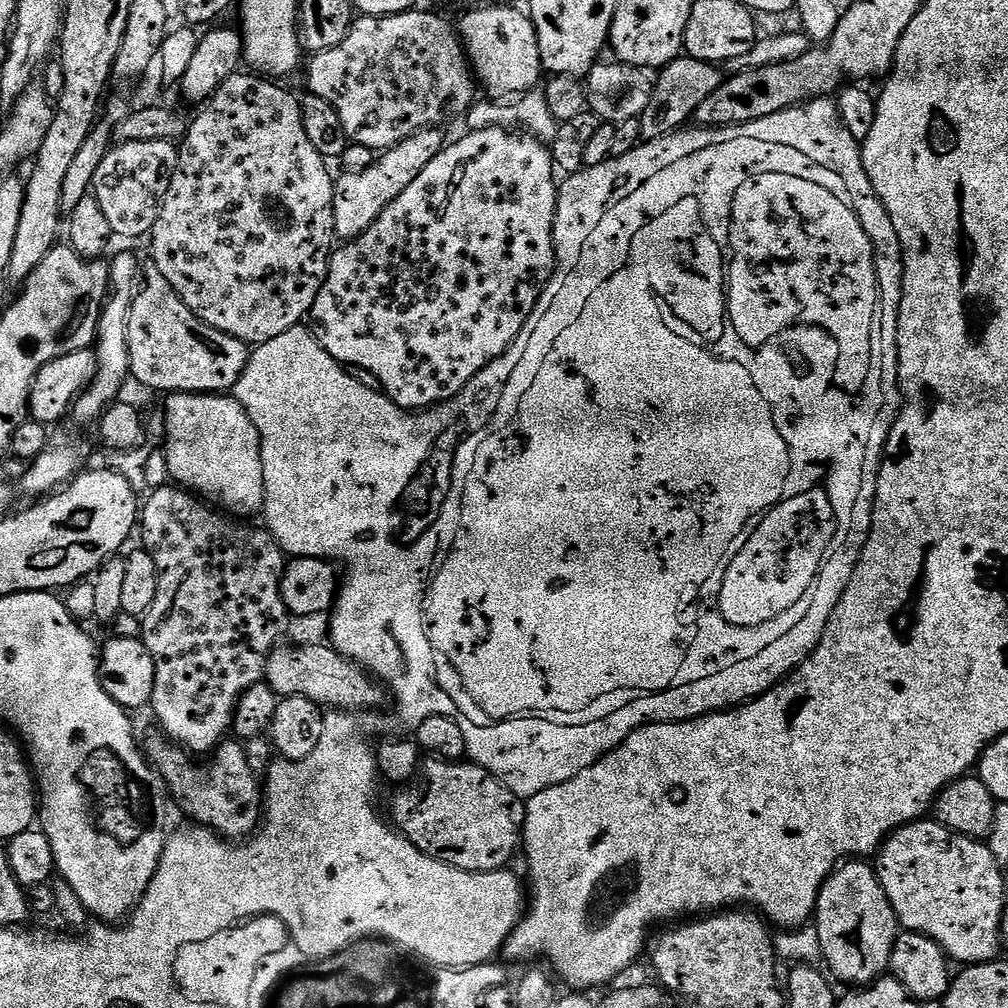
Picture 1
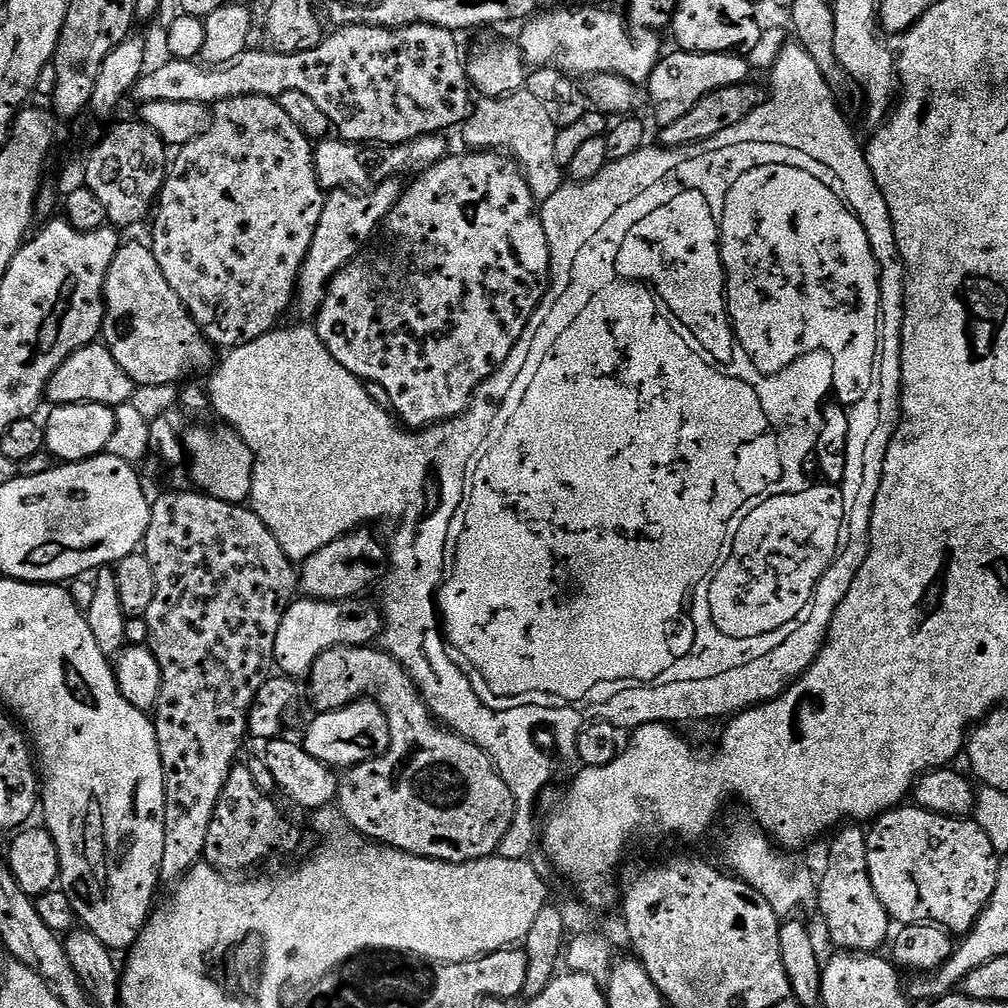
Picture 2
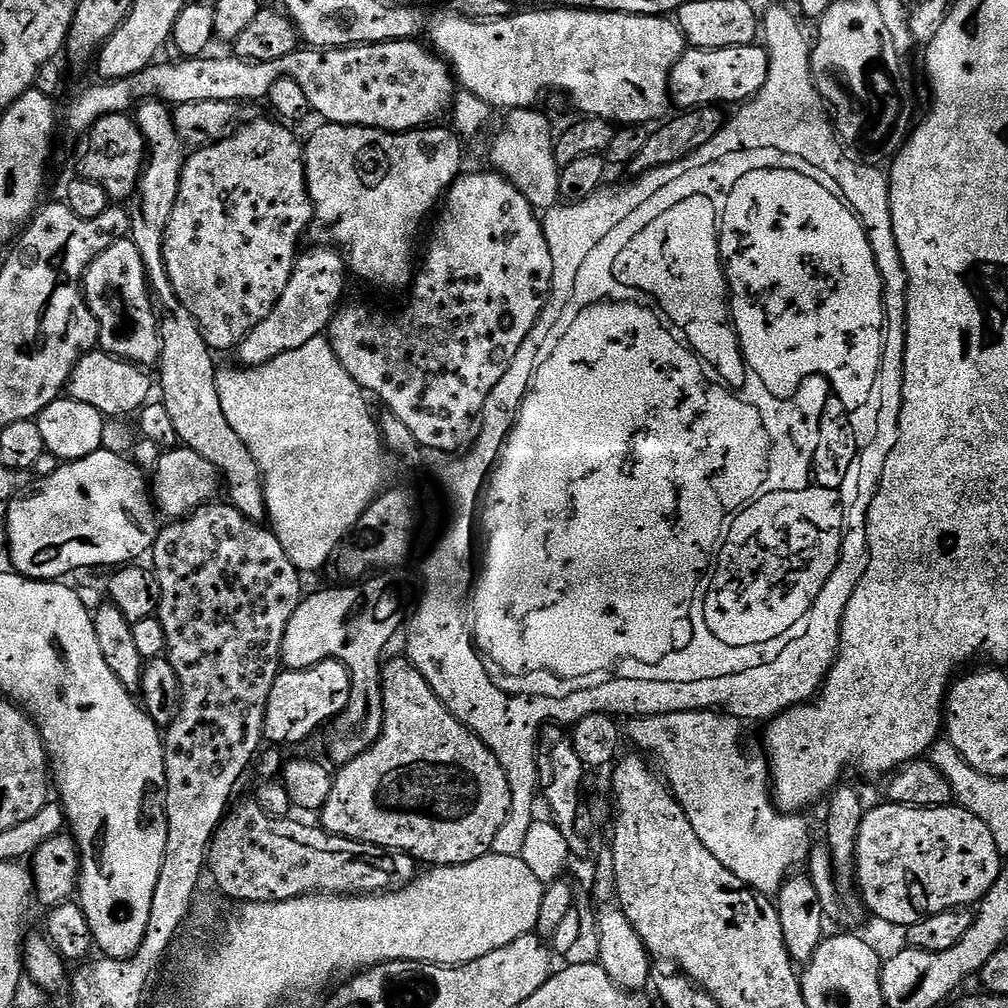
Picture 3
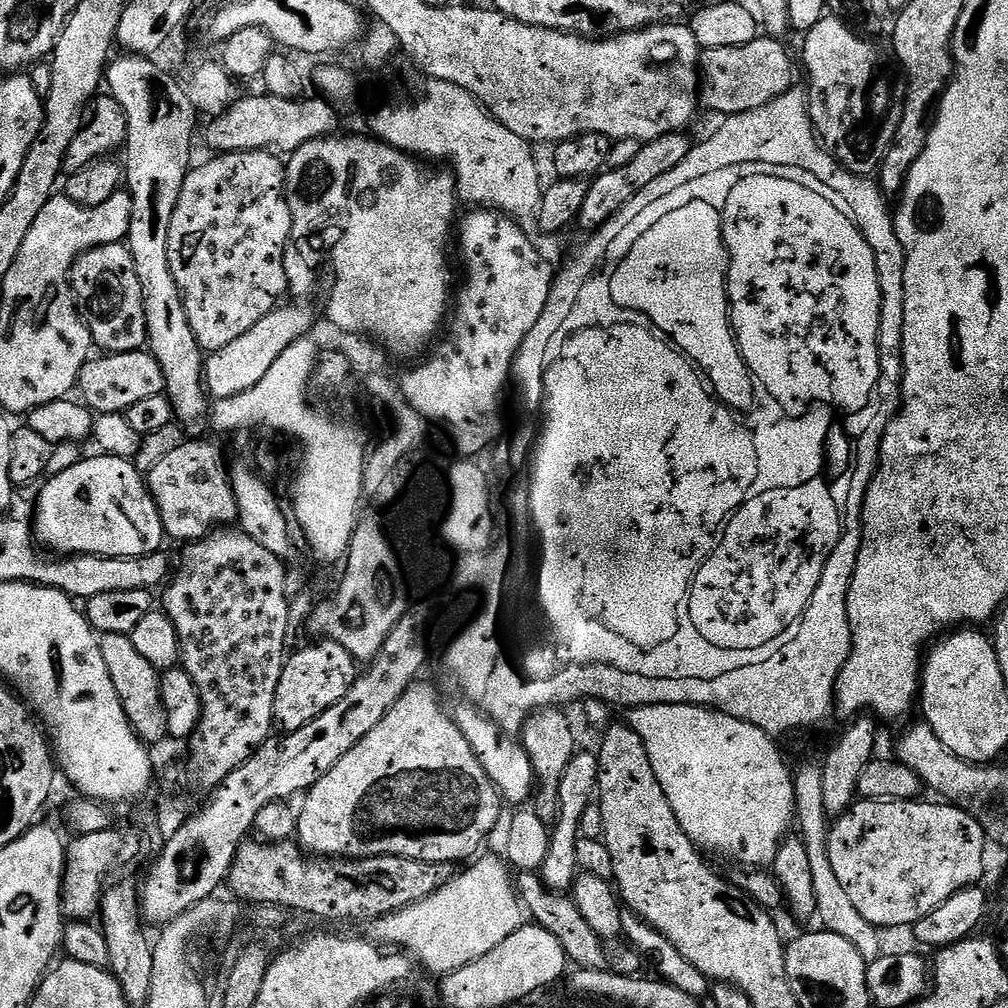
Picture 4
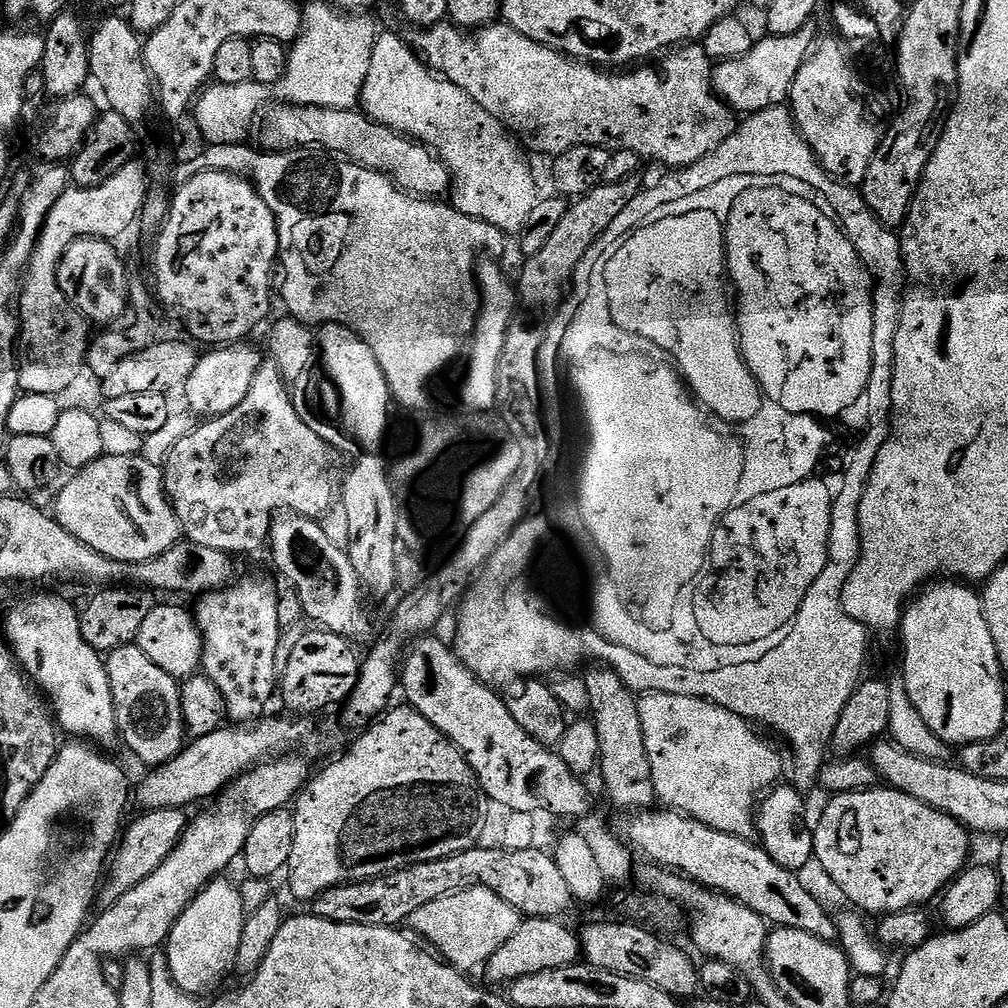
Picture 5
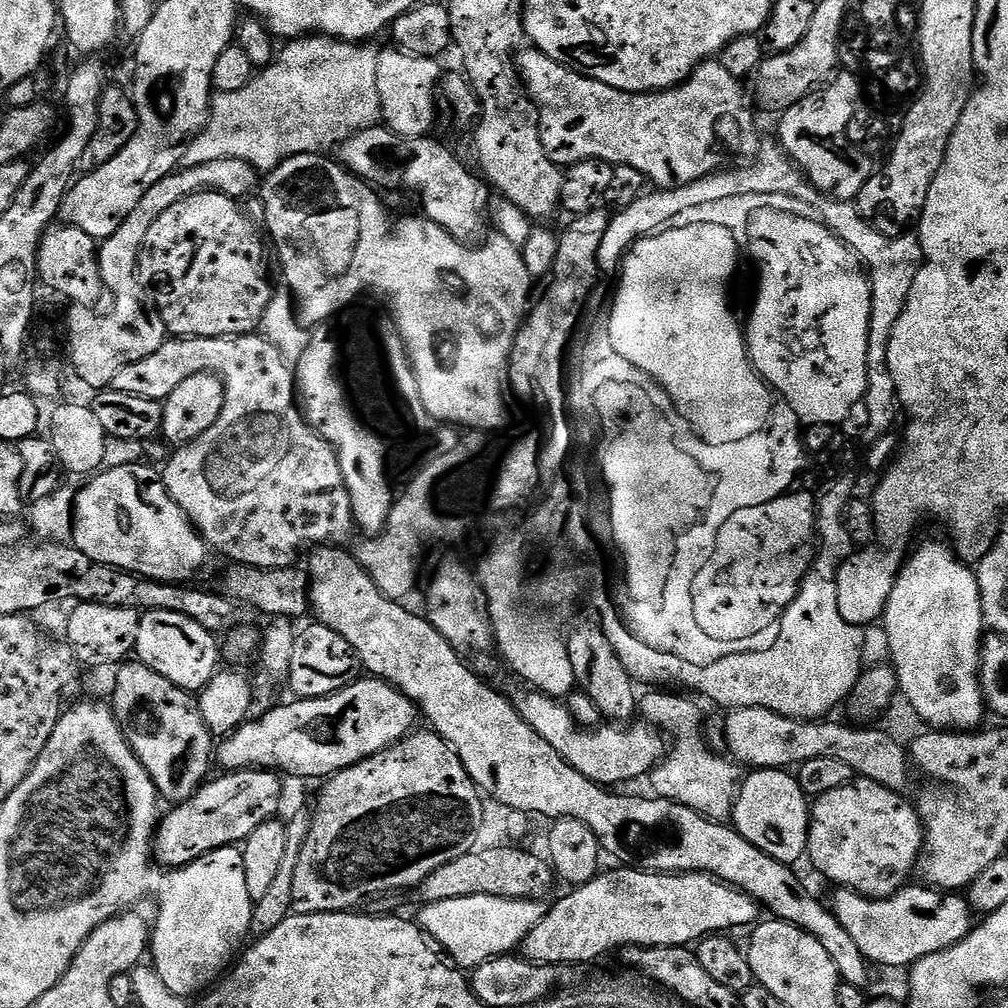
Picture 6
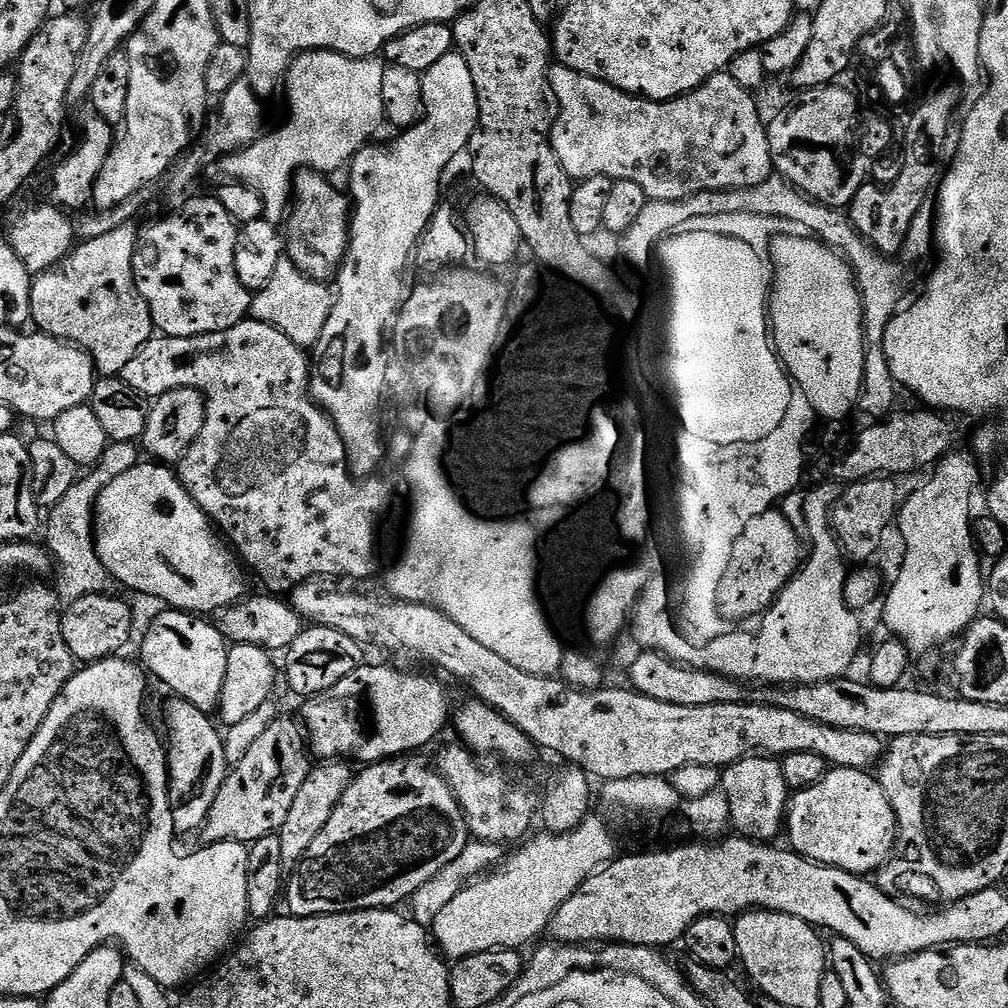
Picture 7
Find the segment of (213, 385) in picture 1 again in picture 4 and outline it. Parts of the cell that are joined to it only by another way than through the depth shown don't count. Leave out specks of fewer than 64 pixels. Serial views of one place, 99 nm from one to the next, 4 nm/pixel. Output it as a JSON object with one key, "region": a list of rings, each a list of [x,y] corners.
{"region":[[[127,243],[107,244],[84,252],[74,262],[70,279],[80,317],[101,353],[138,352],[145,347],[148,327],[142,282],[138,282],[138,270],[134,270],[134,258]]]}

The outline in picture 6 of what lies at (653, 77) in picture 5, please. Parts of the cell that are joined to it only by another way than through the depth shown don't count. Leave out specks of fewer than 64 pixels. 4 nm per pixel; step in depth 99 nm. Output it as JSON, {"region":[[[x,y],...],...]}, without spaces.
{"region":[[[536,50],[533,51],[532,56],[532,64],[528,64],[524,68],[524,76],[522,74],[522,80],[523,83],[526,85],[526,92],[527,95],[532,98],[532,100],[535,101],[535,105],[538,107],[539,113],[540,113],[540,138],[542,142],[542,146],[545,148],[548,157],[553,161],[553,163],[559,165],[559,166],[571,166],[574,164],[580,163],[582,160],[598,160],[601,163],[607,163],[612,166],[619,166],[619,165],[626,165],[630,166],[634,170],[638,170],[642,176],[644,176],[645,179],[648,179],[651,183],[652,181],[656,184],[655,187],[664,189],[664,190],[670,190],[674,187],[683,187],[685,184],[690,184],[698,179],[703,179],[705,176],[709,175],[710,173],[713,173],[715,171],[716,163],[720,160],[720,155],[723,154],[724,151],[729,148],[732,152],[748,152],[755,148],[756,146],[756,134],[755,134],[755,126],[754,126],[754,116],[752,114],[752,110],[750,108],[750,102],[748,100],[748,96],[745,92],[745,90],[742,88],[741,84],[743,84],[737,77],[734,77],[728,70],[726,70],[719,61],[711,60],[711,61],[704,61],[703,63],[699,64],[695,70],[693,70],[692,75],[690,75],[689,78],[687,78],[682,83],[676,85],[674,88],[669,89],[663,89],[663,90],[657,90],[654,92],[625,92],[622,96],[604,96],[604,100],[600,100],[600,96],[596,96],[596,88],[600,88],[600,86],[603,84],[602,82],[598,82],[597,80],[592,79],[590,76],[585,76],[575,70],[569,70],[565,65],[560,64],[556,60],[551,60],[551,58],[544,52]]]}

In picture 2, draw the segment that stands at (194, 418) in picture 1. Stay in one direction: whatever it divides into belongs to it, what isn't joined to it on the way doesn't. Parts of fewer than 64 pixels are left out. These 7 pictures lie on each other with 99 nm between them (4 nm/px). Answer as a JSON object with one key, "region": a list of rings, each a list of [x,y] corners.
{"region":[[[228,426],[220,428],[192,428],[183,433],[184,450],[187,456],[187,467],[192,467],[192,480],[197,489],[205,496],[213,496],[222,502],[231,504],[244,504],[252,494],[252,471],[256,459],[246,446],[246,442],[235,430]]]}

